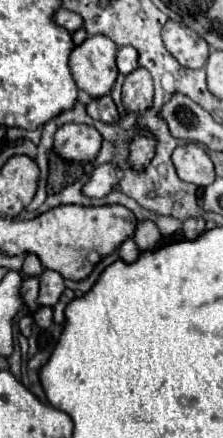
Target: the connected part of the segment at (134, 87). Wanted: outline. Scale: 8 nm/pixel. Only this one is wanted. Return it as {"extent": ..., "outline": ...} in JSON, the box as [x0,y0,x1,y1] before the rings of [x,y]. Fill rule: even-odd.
{"extent":[123,68,153,116],"outline":[[[137,68],[123,82],[123,108],[143,116],[153,106],[153,78],[145,68]]]}

